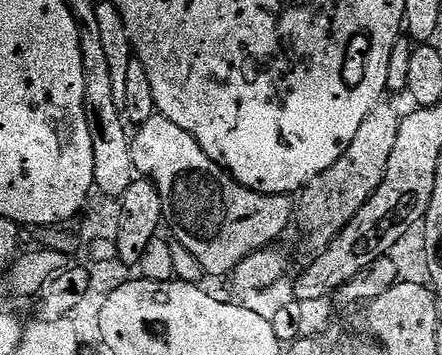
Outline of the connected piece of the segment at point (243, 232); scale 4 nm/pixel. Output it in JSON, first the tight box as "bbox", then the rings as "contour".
{"bbox":[130,112,297,279],"contour":[[[156,112],[151,119],[145,123],[144,126],[138,127],[134,131],[133,137],[130,139],[131,152],[132,152],[132,164],[135,166],[136,171],[142,177],[150,180],[155,185],[157,190],[161,192],[161,204],[163,205],[163,217],[166,225],[171,225],[170,237],[180,243],[184,250],[193,255],[196,258],[197,263],[203,269],[204,275],[212,276],[215,278],[226,279],[228,276],[234,274],[237,264],[241,264],[241,260],[245,260],[245,256],[249,256],[253,252],[258,250],[268,249],[283,233],[287,230],[287,225],[292,225],[293,219],[297,214],[297,206],[294,201],[286,194],[259,194],[256,190],[250,190],[235,181],[230,174],[227,173],[223,167],[217,165],[205,151],[201,148],[201,144],[197,144],[197,140],[193,140],[193,136],[189,136],[189,132],[185,132],[185,128],[181,128],[177,124],[173,124],[173,120],[169,120],[166,116]]]}

